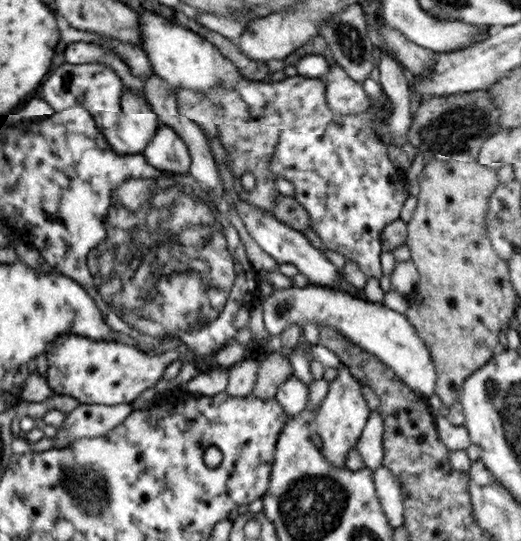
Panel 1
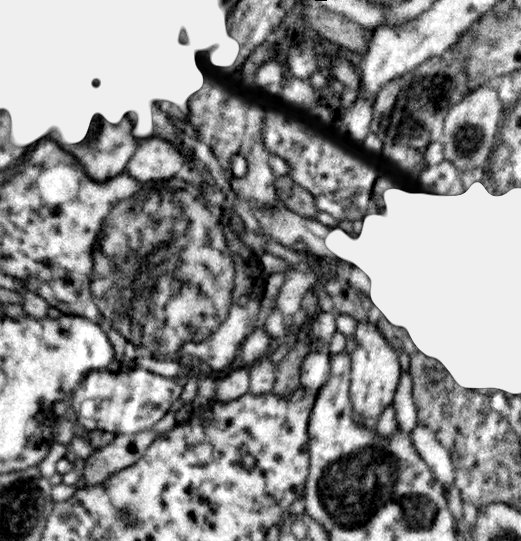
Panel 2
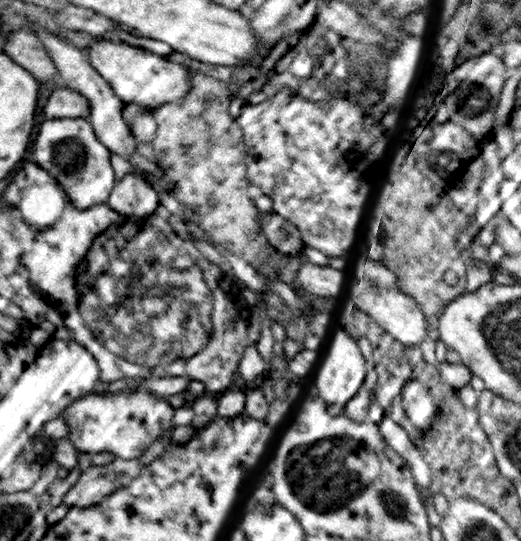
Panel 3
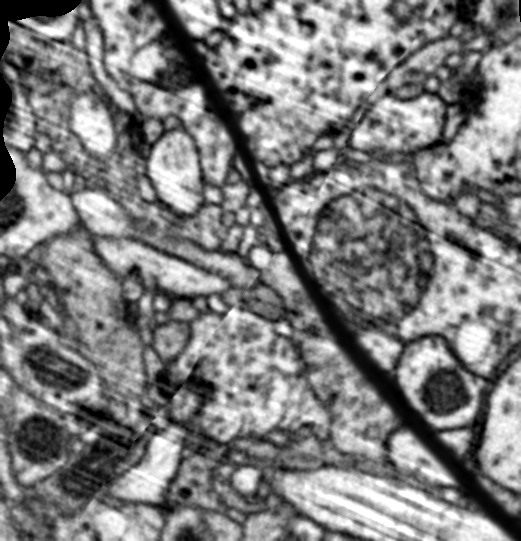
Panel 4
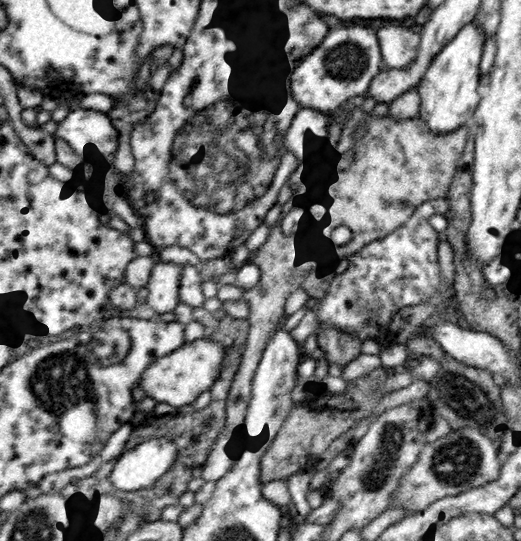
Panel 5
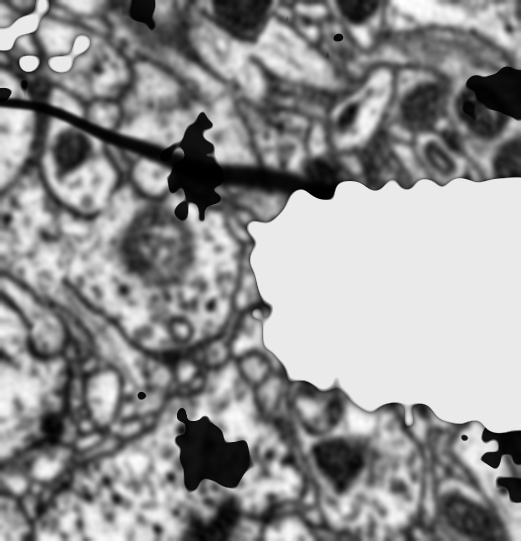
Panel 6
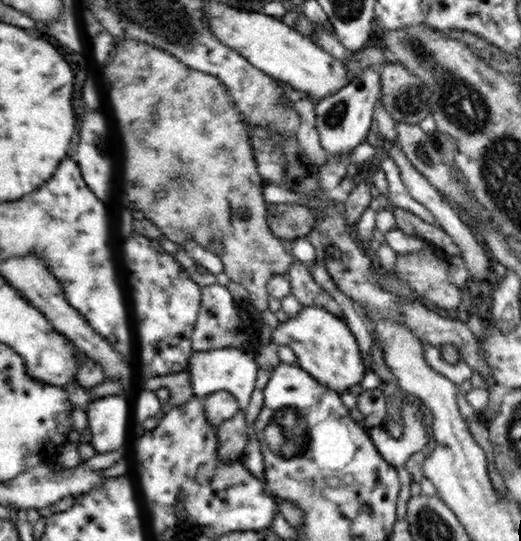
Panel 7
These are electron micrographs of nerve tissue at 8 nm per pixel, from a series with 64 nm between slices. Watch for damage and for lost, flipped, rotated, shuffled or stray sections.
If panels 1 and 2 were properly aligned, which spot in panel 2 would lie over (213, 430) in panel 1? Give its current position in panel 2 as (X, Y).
(244, 436)

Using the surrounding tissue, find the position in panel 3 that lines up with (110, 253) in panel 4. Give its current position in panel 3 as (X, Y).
(395, 280)

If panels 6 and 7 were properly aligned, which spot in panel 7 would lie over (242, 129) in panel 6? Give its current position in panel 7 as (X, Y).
(229, 121)

